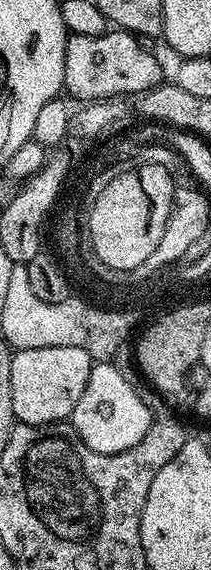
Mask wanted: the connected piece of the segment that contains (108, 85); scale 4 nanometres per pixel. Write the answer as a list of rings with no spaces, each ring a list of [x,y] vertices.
[[[107,31],[98,37],[67,36],[64,79],[68,93],[70,89],[69,96],[79,97],[79,102],[89,103],[126,99],[129,93],[141,95],[154,88],[163,80],[162,69],[157,59],[141,44],[145,45],[135,34],[125,31]]]

